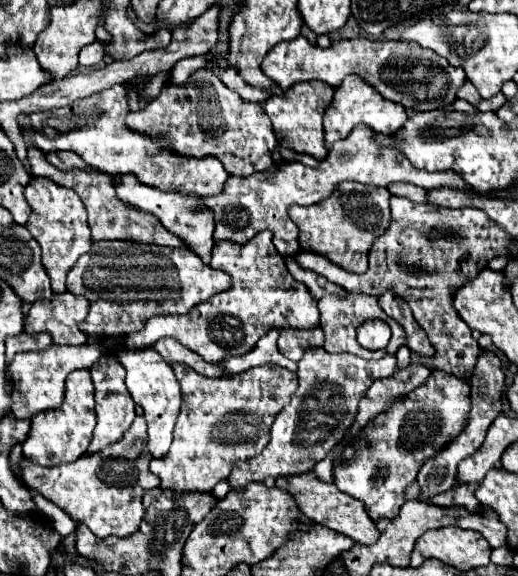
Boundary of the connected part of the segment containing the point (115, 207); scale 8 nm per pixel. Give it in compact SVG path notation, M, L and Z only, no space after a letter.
M29 153L29 163L31 163L31 169L37 177L47 177L53 183L67 187L67 189L73 189L79 195L79 199L83 201L83 205L89 213L89 229L91 229L93 241L123 239L123 241L151 243L151 245L165 245L165 247L185 247L185 243L179 237L173 237L173 233L161 229L161 223L157 219L149 217L149 213L137 213L135 209L129 209L123 201L119 201L115 195L115 185L113 185L111 175L99 173L99 171L83 173L79 169L73 169L69 173L61 173L51 163L47 163L45 157L41 157L39 153Z

